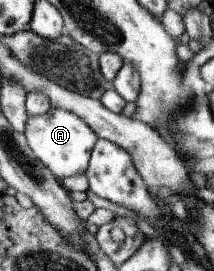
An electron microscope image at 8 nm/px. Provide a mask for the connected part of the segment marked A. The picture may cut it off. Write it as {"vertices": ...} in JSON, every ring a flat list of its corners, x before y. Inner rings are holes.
{"vertices":[[51,107,47,113,37,117,29,115,24,134,35,155,59,180,86,173,92,160,93,150,100,140,96,130,80,114,73,113,71,109,57,109,57,107]]}

